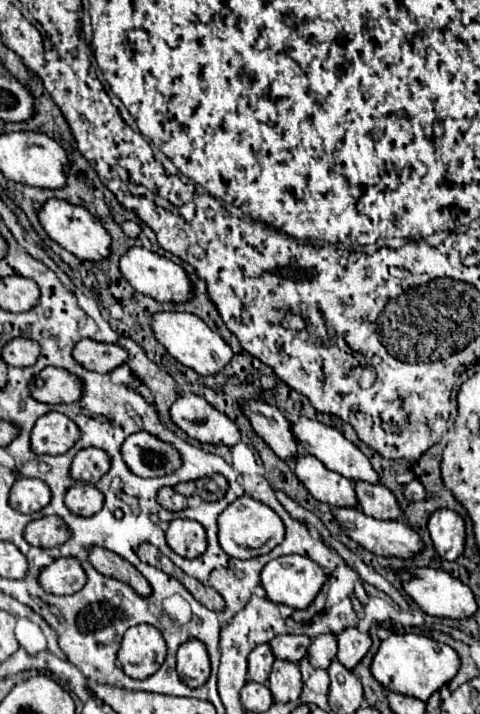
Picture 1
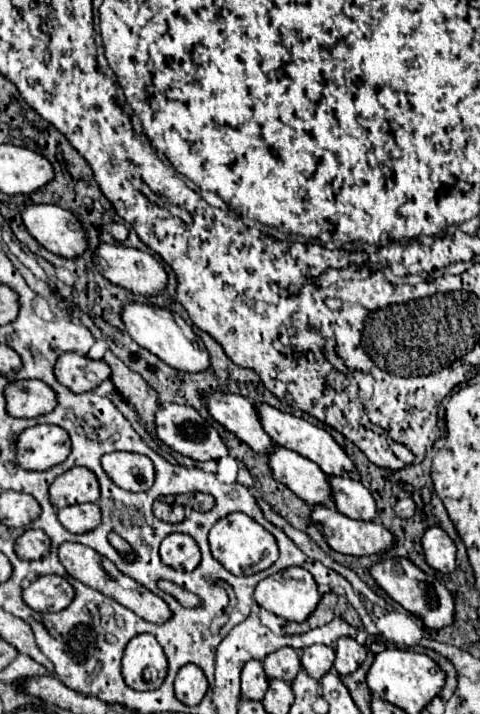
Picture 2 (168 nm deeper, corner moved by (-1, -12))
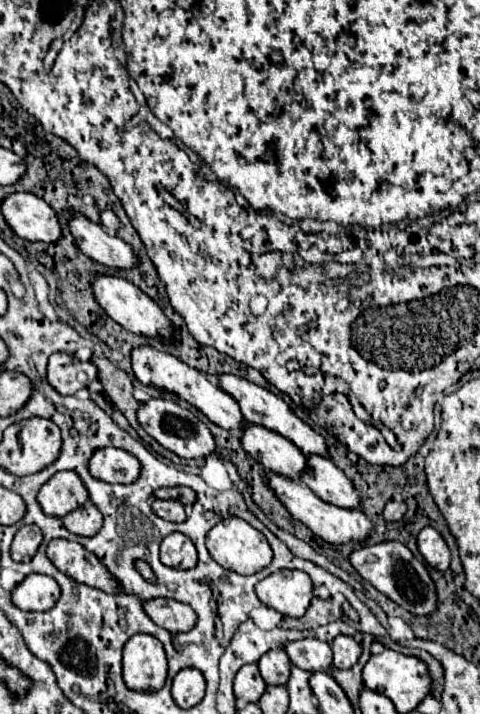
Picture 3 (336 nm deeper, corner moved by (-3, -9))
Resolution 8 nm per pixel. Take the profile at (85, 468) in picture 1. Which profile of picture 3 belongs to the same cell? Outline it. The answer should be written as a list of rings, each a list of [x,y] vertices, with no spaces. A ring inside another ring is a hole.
[[[75,471],[55,473],[39,491],[37,501],[47,515],[65,517],[89,501],[89,493]]]

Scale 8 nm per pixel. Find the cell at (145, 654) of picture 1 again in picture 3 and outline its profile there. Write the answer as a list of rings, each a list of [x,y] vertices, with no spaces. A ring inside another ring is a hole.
[[[147,633],[133,635],[123,649],[123,681],[133,691],[159,691],[165,685],[163,643]]]

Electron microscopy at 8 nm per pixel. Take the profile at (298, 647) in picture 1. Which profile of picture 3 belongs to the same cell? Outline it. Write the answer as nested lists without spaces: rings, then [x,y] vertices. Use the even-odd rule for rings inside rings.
[[[271,649],[259,659],[259,671],[261,677],[269,685],[287,685],[289,671],[291,671],[291,659],[285,653],[285,649]]]

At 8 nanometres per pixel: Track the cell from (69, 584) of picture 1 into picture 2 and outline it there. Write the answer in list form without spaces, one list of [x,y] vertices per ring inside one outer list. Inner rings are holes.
[[[39,576],[23,590],[23,602],[37,612],[59,612],[73,600],[71,584],[61,576]]]

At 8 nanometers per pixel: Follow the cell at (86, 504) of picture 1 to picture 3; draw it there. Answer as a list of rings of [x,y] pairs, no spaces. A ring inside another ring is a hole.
[[[87,501],[85,505],[81,505],[81,509],[75,509],[75,511],[67,513],[63,517],[63,523],[71,533],[91,537],[101,529],[103,515],[99,513],[99,509],[91,501]]]

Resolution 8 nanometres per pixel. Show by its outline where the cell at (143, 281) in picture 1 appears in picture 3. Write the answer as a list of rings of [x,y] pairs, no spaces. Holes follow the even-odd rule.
[[[75,213],[69,225],[73,237],[77,239],[77,245],[93,261],[111,269],[133,269],[141,265],[139,255],[133,251],[133,247],[123,239],[103,231],[99,223],[91,223],[87,217]]]

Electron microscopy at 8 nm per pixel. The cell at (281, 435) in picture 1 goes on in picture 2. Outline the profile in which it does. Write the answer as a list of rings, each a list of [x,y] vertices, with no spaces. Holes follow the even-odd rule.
[[[213,392],[201,396],[213,420],[217,420],[223,428],[227,428],[255,452],[265,452],[265,454],[271,452],[273,442],[261,428],[259,414],[247,398],[225,392]]]

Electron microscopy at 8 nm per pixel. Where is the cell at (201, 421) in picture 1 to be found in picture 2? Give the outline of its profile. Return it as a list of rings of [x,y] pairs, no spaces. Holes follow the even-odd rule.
[[[163,404],[159,408],[159,412],[155,412],[155,430],[157,430],[157,438],[163,444],[167,444],[171,450],[175,450],[187,458],[205,462],[205,460],[217,460],[217,458],[227,456],[227,448],[225,448],[223,440],[219,438],[217,430],[205,418],[201,418],[199,412],[191,406]]]

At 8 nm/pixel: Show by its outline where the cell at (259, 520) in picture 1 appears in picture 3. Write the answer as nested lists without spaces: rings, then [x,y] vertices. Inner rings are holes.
[[[229,517],[229,519],[219,521],[207,533],[207,549],[209,549],[211,557],[223,569],[235,571],[239,575],[253,575],[253,573],[265,569],[273,559],[273,551],[271,551],[271,545],[267,543],[267,539],[265,539],[265,535],[239,517]]]

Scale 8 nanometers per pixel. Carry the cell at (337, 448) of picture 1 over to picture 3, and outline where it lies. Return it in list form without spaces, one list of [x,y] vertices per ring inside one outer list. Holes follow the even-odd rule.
[[[221,375],[221,377],[217,377],[217,381],[219,381],[221,389],[225,389],[231,397],[235,397],[235,401],[241,405],[241,413],[243,413],[243,417],[245,417],[247,423],[261,425],[261,427],[265,427],[269,431],[275,431],[275,433],[287,437],[305,455],[321,455],[321,457],[327,457],[329,459],[325,437],[321,433],[317,433],[315,429],[311,429],[305,421],[301,421],[279,395],[275,395],[275,393],[271,393],[271,391],[255,385],[255,383],[249,383],[247,379],[235,377],[235,375]]]

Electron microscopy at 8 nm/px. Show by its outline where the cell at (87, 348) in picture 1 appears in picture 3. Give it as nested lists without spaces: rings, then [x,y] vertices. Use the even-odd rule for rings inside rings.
[[[53,353],[47,365],[47,381],[61,395],[75,395],[99,377],[99,369],[91,361],[79,361],[69,353]]]

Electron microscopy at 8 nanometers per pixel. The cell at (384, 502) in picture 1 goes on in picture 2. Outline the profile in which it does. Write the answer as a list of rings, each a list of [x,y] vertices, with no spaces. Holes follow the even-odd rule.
[[[329,476],[329,484],[331,484],[331,500],[341,514],[355,520],[357,518],[373,520],[377,516],[373,496],[359,480]]]

